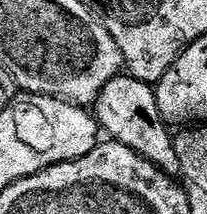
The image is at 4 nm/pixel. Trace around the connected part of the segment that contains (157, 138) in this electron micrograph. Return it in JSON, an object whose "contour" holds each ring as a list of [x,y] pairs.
{"contour":[[[127,73],[116,75],[110,81],[106,81],[102,93],[95,101],[94,114],[103,134],[111,142],[126,145],[134,154],[159,167],[165,175],[180,175],[178,153],[174,153],[172,148],[174,135],[169,124],[160,116],[153,84],[143,83]]]}

